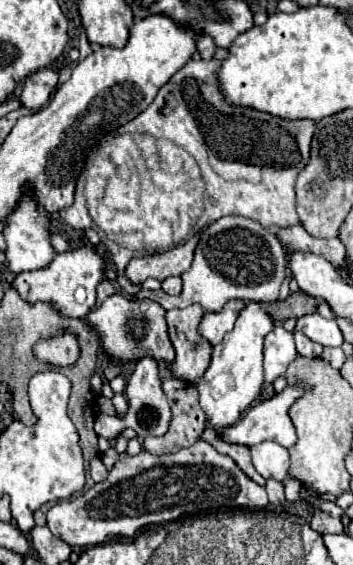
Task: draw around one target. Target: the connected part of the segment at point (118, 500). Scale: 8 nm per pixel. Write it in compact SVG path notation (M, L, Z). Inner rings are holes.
M199 440L197 444L183 448L181 452L169 454L169 456L153 456L149 452L141 452L137 456L121 454L115 468L109 472L107 480L95 484L91 490L71 496L67 500L57 502L49 512L47 512L47 528L67 542L69 546L95 546L95 544L105 544L105 542L115 542L119 538L131 538L135 536L143 526L147 524L161 524L161 522L171 522L177 520L185 514L195 514L203 510L215 510L215 508L265 508L269 504L267 492L263 486L255 484L249 480L229 456L221 456L211 444Z

